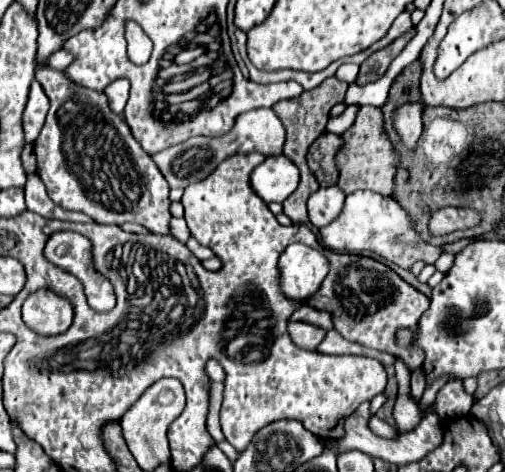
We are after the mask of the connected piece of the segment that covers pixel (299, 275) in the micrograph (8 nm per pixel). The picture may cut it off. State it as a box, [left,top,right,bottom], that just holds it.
[278,244,329,301]

